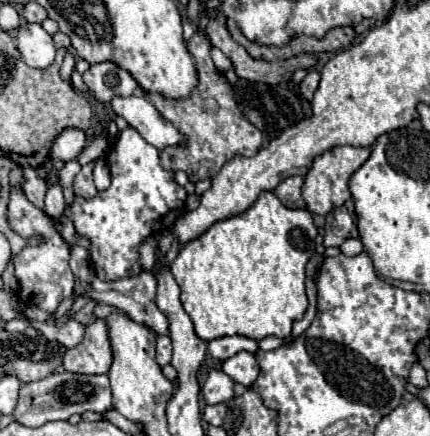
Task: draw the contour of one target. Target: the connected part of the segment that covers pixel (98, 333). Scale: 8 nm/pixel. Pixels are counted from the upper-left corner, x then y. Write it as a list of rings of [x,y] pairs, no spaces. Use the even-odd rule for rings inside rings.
[[[105,320],[85,326],[81,344],[63,354],[63,368],[75,374],[107,374],[111,368],[111,342]]]

